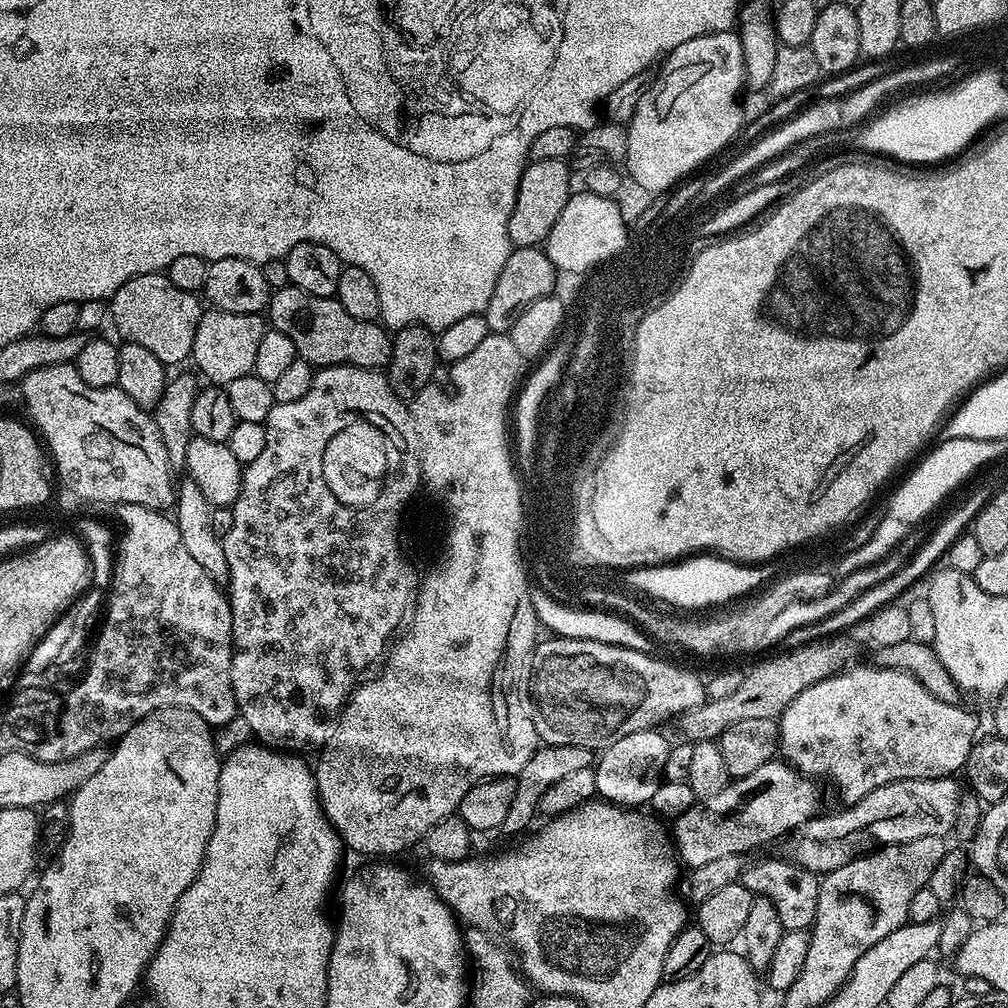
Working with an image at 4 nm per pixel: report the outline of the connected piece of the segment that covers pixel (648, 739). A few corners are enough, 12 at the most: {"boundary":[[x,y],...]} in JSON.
{"boundary":[[626,734],[595,761],[596,796],[633,810],[662,782],[670,740]]}

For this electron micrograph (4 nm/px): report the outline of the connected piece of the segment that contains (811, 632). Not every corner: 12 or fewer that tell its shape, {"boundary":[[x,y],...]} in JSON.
{"boundary":[[968,500],[886,582],[830,618],[790,630],[785,649],[847,633],[937,567],[988,501]]}

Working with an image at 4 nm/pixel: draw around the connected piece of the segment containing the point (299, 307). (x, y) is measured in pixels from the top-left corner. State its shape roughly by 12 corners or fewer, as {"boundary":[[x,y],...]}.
{"boundary":[[291,286],[266,320],[307,364],[387,369],[392,336]]}

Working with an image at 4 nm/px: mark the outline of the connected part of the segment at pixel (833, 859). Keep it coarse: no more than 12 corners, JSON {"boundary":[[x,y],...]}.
{"boundary":[[950,776],[890,782],[791,833],[790,859],[827,874],[865,852],[947,837]]}

